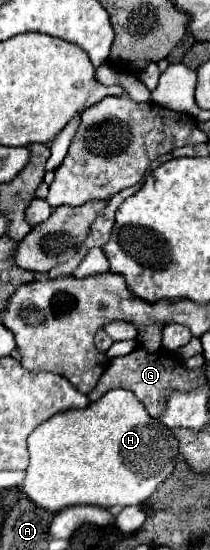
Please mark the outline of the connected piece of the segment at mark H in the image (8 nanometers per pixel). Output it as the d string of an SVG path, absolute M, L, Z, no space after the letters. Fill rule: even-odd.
M110 390L88 408L72 408L54 414L30 434L28 450L30 464L20 488L32 502L50 512L60 512L74 504L92 504L102 508L112 508L116 504L142 504L152 496L156 486L166 480L178 460L178 440L172 430L152 418L130 390Z

